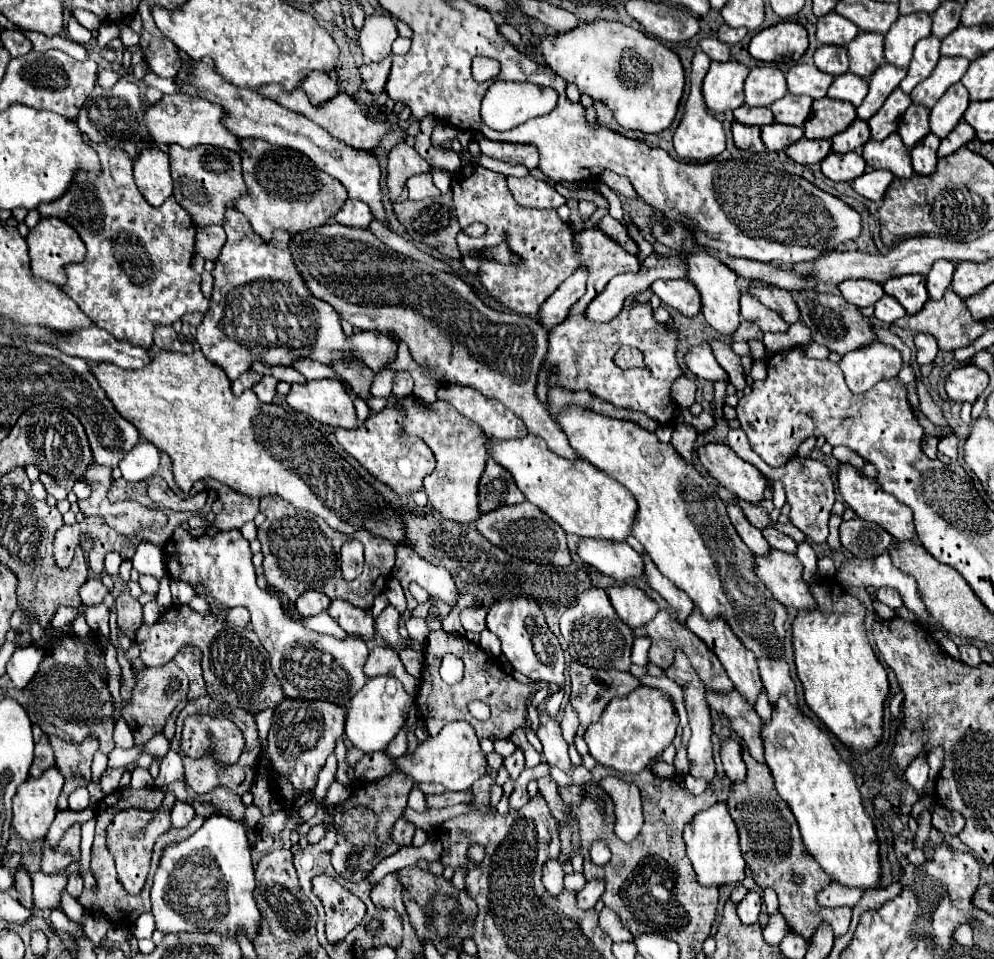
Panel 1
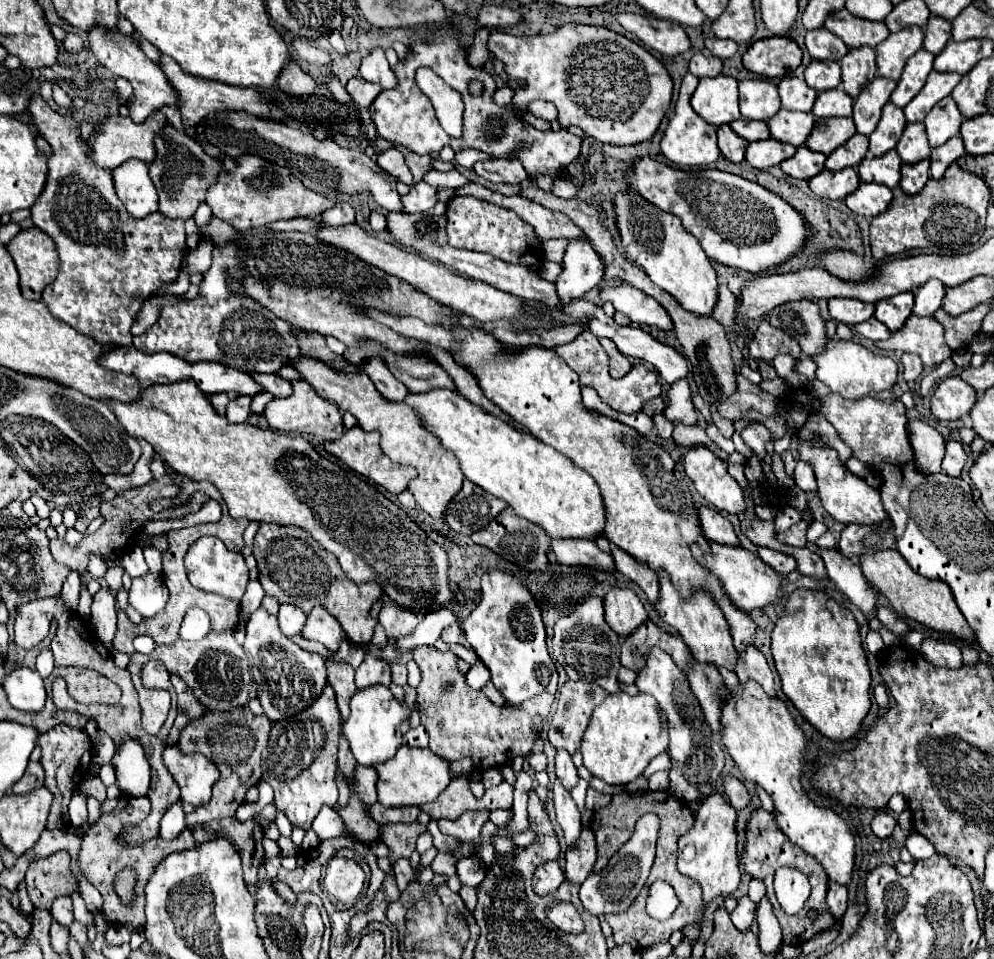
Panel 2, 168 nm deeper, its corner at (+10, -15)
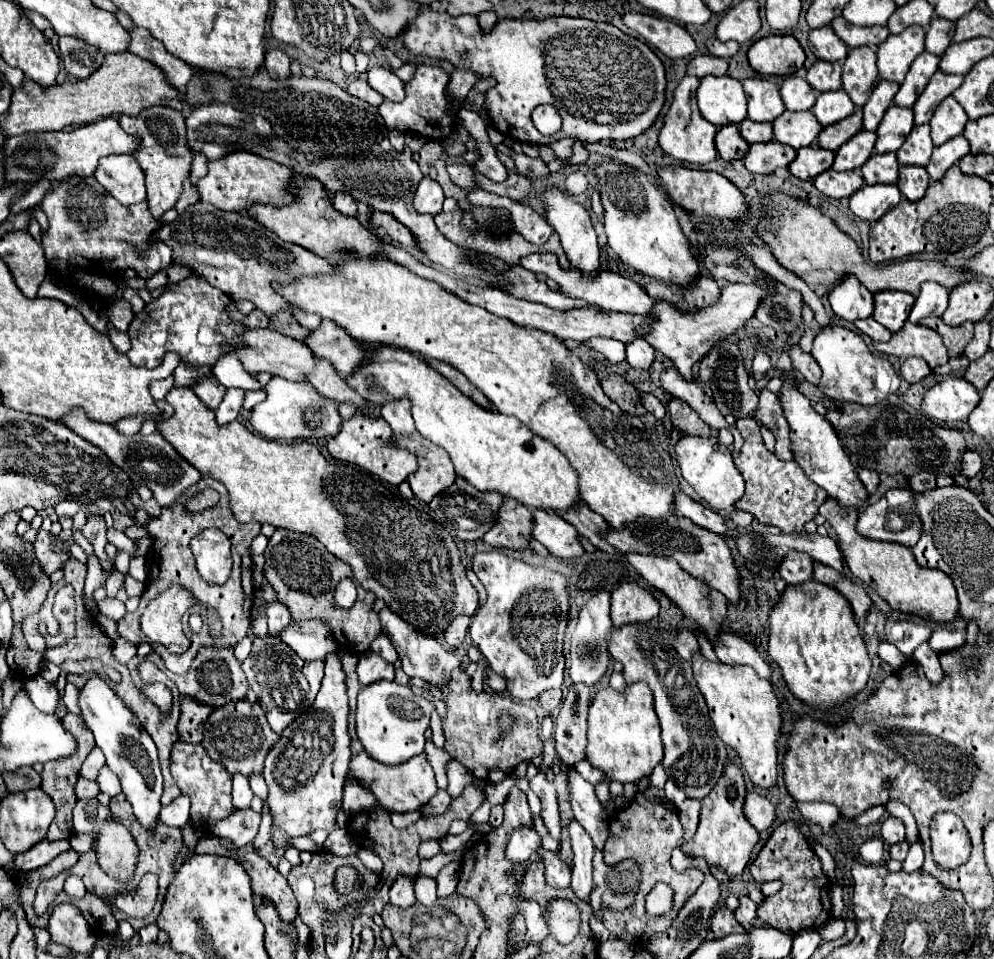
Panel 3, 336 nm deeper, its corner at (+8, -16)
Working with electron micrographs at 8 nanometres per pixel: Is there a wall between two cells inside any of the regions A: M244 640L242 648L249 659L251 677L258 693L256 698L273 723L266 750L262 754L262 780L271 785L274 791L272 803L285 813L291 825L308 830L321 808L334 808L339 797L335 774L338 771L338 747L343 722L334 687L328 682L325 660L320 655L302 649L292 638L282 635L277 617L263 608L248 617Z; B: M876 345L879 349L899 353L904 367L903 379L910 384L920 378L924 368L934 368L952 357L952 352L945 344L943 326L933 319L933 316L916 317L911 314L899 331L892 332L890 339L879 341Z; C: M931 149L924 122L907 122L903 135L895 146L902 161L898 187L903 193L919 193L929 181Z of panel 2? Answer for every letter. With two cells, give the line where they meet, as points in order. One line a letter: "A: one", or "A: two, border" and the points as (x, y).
A: two, border (328, 682), (313, 702), (301, 712), (273, 723)
B: two, border (899, 354), (913, 352), (920, 358), (924, 367)
C: two, border (929, 160), (925, 158), (919, 162), (902, 164)

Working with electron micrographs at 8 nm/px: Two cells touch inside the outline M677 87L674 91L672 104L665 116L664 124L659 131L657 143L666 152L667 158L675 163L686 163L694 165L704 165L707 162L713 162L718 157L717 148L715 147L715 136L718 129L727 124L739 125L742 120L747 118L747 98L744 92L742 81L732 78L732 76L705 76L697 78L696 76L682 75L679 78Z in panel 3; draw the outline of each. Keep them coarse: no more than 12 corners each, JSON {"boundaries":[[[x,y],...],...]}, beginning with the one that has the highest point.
{"boundaries":[[[682,75],[657,143],[675,163],[718,157],[700,79]],[[700,78],[696,99],[718,129],[747,118],[742,81]]]}

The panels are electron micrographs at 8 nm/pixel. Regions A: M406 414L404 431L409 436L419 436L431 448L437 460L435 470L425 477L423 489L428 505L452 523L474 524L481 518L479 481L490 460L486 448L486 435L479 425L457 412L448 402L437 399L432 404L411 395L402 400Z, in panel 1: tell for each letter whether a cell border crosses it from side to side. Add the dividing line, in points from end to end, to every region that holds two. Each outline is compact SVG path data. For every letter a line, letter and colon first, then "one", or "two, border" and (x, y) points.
A: one

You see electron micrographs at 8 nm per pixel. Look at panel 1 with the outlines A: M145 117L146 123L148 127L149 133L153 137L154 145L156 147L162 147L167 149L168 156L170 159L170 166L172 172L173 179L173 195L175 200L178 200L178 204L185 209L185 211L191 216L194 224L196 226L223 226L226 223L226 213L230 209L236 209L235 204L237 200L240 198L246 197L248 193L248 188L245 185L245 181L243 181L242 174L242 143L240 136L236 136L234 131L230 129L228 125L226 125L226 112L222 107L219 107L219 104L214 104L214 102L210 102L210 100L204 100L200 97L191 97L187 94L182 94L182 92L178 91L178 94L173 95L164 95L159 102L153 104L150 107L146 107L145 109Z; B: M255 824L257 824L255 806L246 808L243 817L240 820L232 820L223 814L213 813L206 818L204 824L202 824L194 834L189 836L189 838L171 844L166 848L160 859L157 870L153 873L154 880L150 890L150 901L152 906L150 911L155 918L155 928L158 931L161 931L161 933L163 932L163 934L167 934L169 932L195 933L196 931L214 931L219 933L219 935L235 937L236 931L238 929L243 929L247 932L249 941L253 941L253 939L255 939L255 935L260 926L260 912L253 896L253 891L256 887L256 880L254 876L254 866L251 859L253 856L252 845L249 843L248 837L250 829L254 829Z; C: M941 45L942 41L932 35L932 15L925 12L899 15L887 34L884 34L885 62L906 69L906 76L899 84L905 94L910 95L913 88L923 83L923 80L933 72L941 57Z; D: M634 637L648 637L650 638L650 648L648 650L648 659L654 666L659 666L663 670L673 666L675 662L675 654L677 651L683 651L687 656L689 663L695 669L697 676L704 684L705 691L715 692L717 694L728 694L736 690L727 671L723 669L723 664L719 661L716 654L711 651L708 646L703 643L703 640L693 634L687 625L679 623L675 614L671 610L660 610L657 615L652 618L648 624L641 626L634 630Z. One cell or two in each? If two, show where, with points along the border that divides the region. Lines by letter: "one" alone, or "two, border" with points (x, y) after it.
A: two, border (167, 148), (171, 143), (186, 148), (220, 146), (240, 155)
B: one
C: two, border (931, 35), (926, 35), (914, 45), (907, 69)
D: one

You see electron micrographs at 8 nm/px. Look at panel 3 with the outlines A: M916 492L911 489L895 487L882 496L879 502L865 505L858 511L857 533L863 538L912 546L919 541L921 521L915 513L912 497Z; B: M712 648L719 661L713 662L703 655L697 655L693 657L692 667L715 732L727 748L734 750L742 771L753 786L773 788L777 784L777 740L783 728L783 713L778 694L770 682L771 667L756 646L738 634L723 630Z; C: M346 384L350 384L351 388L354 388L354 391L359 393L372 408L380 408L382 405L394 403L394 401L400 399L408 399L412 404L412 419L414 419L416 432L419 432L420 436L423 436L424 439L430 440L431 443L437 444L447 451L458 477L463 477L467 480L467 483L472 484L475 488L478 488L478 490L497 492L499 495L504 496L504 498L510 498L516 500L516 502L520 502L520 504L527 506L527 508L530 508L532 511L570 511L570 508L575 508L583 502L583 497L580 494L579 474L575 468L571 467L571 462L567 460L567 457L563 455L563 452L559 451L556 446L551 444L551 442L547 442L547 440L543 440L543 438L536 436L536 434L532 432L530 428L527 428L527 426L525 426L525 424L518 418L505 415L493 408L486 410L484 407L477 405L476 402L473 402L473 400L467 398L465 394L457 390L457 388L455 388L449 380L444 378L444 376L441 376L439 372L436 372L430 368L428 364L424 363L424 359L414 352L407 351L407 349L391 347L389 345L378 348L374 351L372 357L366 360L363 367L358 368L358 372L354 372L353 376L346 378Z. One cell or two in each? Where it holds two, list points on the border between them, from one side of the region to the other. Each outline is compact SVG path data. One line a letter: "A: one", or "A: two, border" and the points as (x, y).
A: one
B: two, border (719, 661), (729, 665), (749, 666), (761, 677), (769, 680)
C: one

